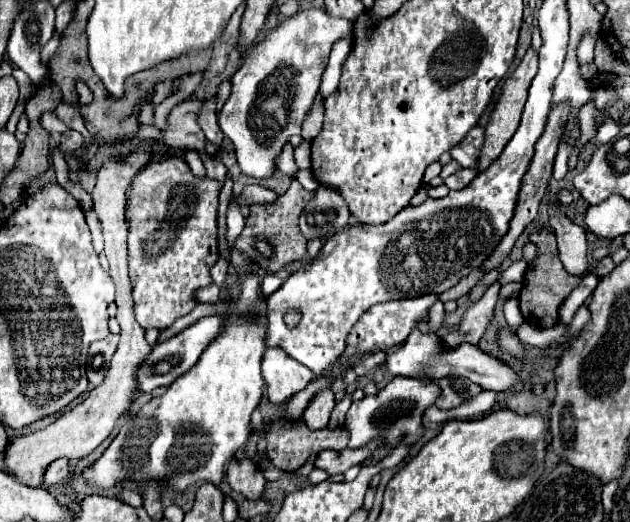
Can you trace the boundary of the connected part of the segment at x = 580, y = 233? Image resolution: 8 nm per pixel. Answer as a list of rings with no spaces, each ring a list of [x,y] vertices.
[[[550,203],[550,227],[558,239],[558,253],[564,269],[570,275],[582,277],[588,271],[586,231],[562,215],[556,203]]]

